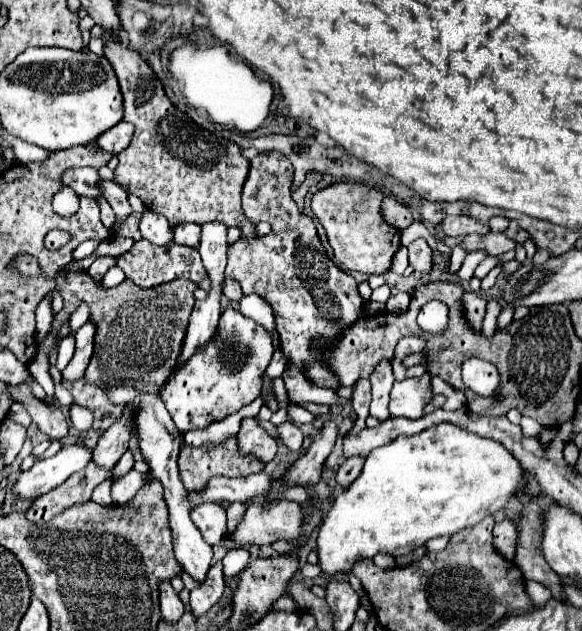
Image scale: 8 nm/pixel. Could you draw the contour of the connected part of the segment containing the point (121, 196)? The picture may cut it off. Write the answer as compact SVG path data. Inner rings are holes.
M100 179L98 183L100 183L100 191L108 199L108 203L112 205L114 213L118 215L118 219L124 219L126 215L132 213L130 205L128 205L128 195L120 185L116 185L114 181L104 181L104 179Z

